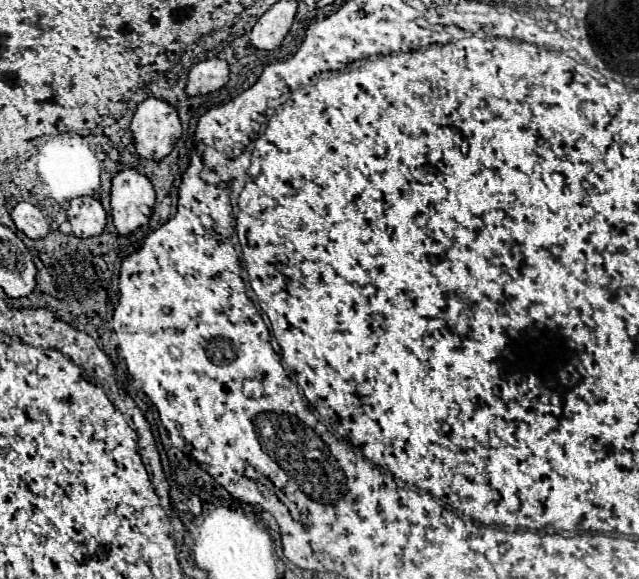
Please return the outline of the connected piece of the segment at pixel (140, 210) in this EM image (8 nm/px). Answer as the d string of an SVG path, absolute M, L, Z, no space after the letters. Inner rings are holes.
M124 169L112 179L112 189L110 189L110 203L112 203L112 223L120 235L130 235L134 233L140 225L150 221L152 207L154 207L154 187L148 181L148 177L142 177L134 169Z

